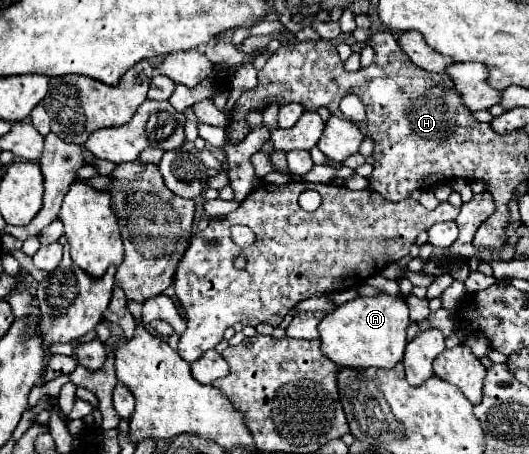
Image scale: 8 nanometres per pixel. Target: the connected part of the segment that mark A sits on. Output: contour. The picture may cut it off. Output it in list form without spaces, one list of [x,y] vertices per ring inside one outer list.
[[[379,293],[373,297],[355,297],[319,323],[323,353],[339,367],[395,367],[407,347],[407,327],[411,325],[405,297]]]

